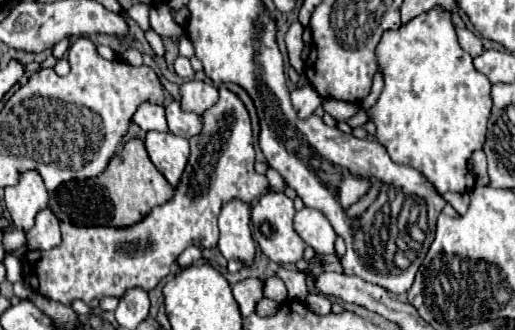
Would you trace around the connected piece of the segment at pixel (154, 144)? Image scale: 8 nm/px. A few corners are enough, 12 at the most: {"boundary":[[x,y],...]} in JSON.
{"boundary":[[148,132],[152,164],[176,186],[188,162],[188,140]]}

